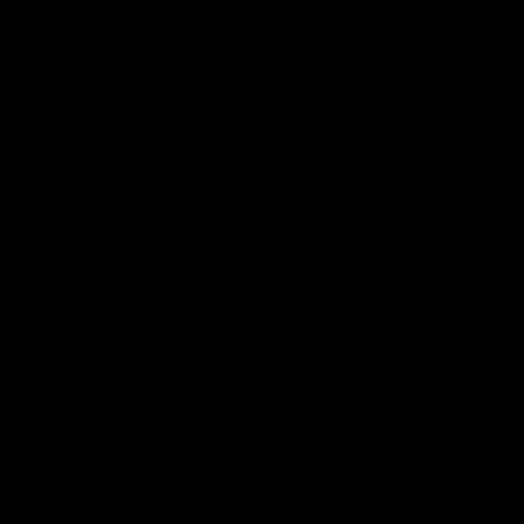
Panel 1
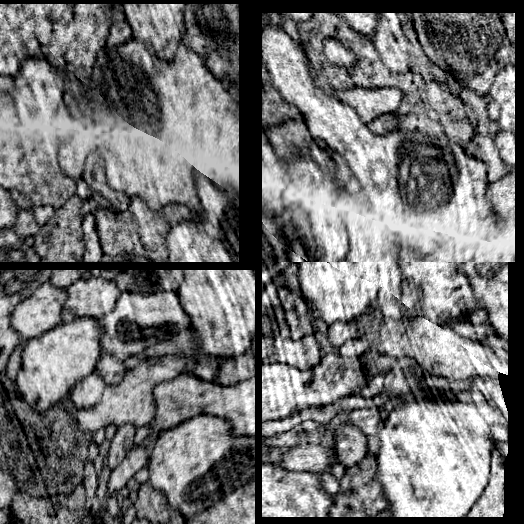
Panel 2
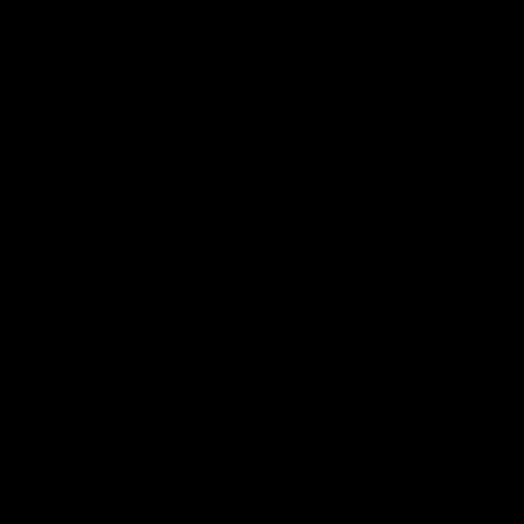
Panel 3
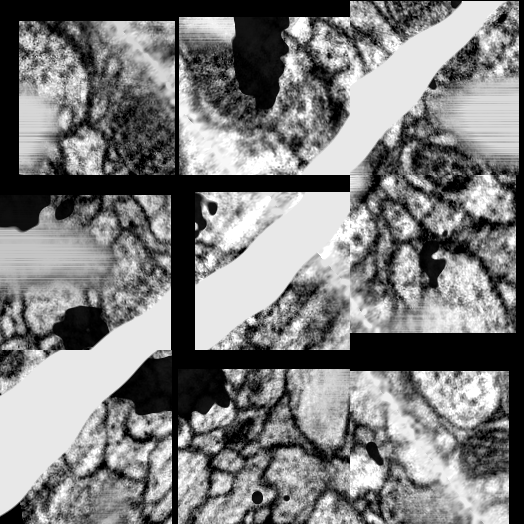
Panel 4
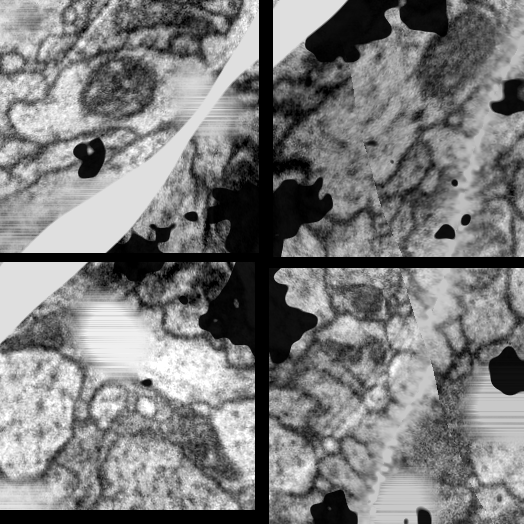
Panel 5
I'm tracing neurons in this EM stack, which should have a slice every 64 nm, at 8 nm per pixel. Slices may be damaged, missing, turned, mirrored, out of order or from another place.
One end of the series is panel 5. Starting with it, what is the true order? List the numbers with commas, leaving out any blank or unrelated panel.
5, 2, 4

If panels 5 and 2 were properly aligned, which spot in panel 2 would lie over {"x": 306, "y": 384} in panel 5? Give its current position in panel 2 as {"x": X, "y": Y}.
{"x": 192, "y": 370}

